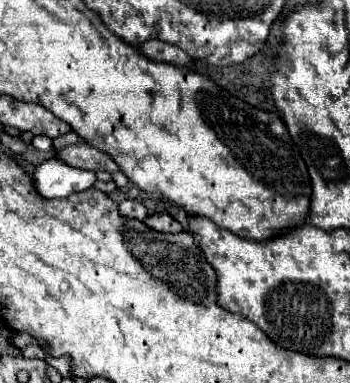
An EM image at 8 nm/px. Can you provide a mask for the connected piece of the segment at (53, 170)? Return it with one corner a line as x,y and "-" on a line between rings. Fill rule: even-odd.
60,159
44,161
32,175
34,189
44,199
64,199
72,193
86,191
94,185
96,173
60,163

